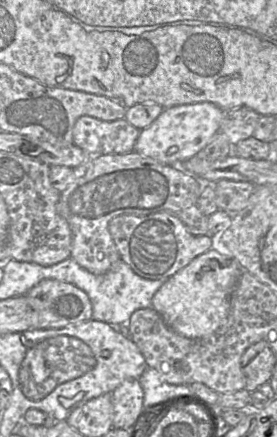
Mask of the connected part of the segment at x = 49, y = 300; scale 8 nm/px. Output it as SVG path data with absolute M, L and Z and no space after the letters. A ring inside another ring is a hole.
M46 279L26 294L36 312L35 329L61 329L92 319L92 304L78 287Z

